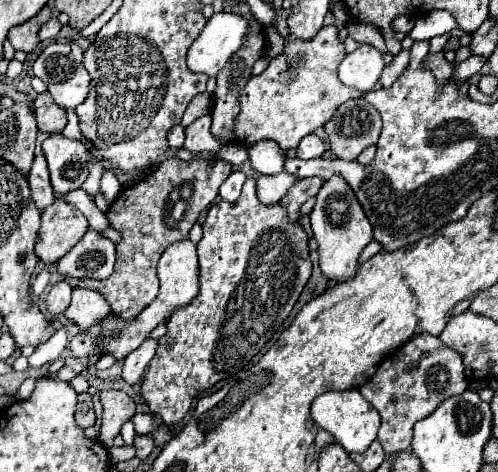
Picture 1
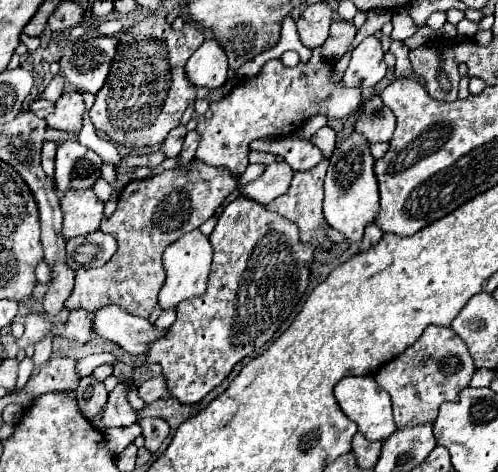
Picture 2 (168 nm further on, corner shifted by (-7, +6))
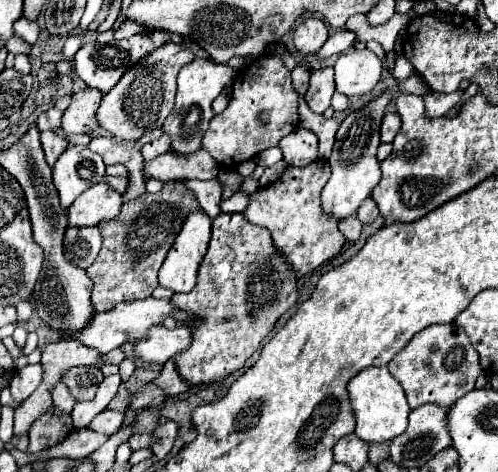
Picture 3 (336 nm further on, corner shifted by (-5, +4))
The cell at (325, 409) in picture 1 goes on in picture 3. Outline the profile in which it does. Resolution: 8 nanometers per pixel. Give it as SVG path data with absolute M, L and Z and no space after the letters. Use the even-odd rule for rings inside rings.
M369 368L359 372L355 378L347 384L349 392L349 404L353 410L353 416L357 420L355 436L359 436L363 442L379 444L397 438L407 428L407 416L411 412L405 392L401 384L389 374L387 368Z

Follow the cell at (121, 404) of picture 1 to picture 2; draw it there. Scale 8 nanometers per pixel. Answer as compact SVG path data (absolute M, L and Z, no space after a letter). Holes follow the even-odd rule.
M163 374L161 376L155 376L155 378L149 378L145 380L141 386L139 386L139 396L145 404L151 404L159 398L167 398L169 392L167 392L167 382L163 380Z

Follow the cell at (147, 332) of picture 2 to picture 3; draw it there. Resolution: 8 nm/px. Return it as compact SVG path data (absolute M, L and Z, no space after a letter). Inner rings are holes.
M181 324L173 330L151 326L141 340L133 340L131 344L137 360L147 364L165 364L173 354L189 346L189 330Z

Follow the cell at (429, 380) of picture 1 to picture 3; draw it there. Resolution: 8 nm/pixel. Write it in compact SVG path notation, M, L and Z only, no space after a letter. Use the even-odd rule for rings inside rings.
M433 324L419 334L389 362L391 376L403 386L407 402L411 408L423 404L453 406L461 396L475 388L475 380L481 374L479 354L473 350L465 332L455 324Z

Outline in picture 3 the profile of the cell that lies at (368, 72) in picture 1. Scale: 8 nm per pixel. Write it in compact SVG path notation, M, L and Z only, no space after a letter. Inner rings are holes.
M369 48L347 50L335 64L337 92L345 96L363 96L375 88L381 70L383 62Z

